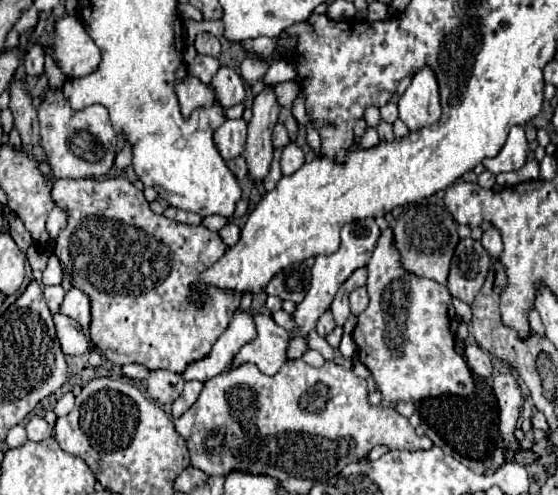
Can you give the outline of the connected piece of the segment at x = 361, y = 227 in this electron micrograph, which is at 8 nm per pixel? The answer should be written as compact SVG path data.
M365 219L365 221L353 221L353 223L347 223L343 229L341 229L341 245L339 249L333 253L333 255L319 255L315 257L315 265L311 269L313 277L311 277L311 289L307 291L305 299L297 305L297 309L291 313L291 319L295 321L295 329L291 333L291 341L289 341L289 349L287 349L287 359L295 361L295 359L301 359L307 351L309 351L309 343L307 343L307 337L309 333L315 329L319 317L331 309L331 301L337 293L337 289L351 277L351 273L359 267L365 267L367 261L371 259L371 253L373 253L373 247L379 239L379 227L373 219Z

